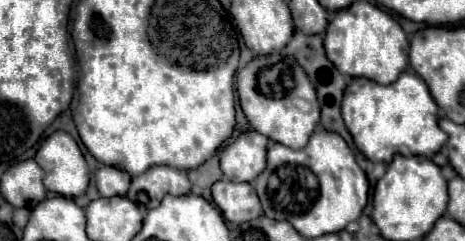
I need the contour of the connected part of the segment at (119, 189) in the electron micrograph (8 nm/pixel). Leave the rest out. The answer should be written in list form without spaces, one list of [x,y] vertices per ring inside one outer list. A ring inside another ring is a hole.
[[[101,166],[95,174],[95,180],[97,180],[99,194],[105,198],[111,198],[111,196],[125,196],[125,192],[129,190],[131,176],[119,168]]]

